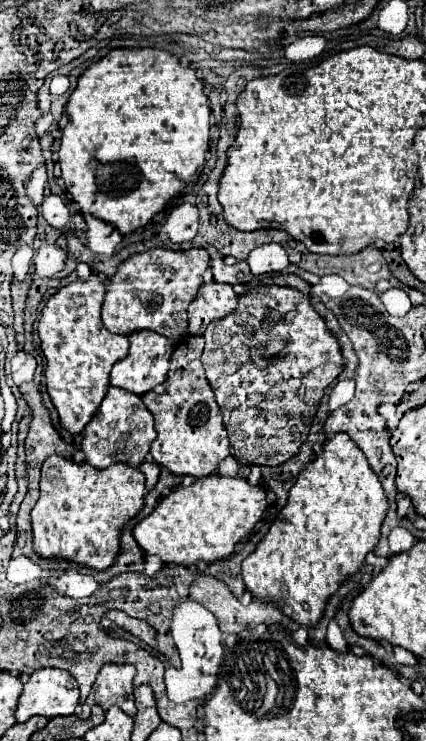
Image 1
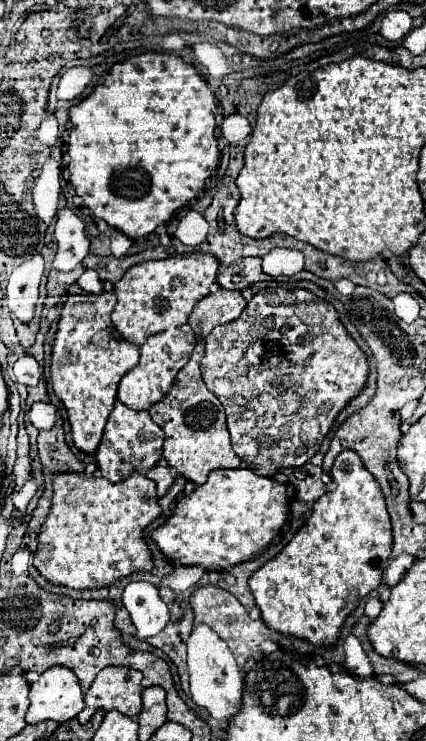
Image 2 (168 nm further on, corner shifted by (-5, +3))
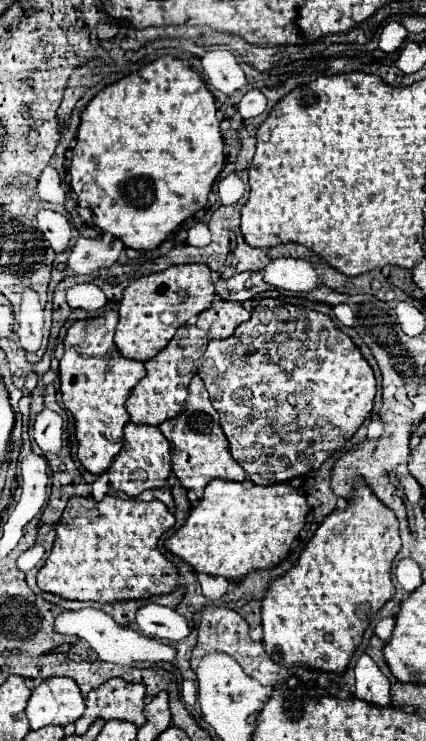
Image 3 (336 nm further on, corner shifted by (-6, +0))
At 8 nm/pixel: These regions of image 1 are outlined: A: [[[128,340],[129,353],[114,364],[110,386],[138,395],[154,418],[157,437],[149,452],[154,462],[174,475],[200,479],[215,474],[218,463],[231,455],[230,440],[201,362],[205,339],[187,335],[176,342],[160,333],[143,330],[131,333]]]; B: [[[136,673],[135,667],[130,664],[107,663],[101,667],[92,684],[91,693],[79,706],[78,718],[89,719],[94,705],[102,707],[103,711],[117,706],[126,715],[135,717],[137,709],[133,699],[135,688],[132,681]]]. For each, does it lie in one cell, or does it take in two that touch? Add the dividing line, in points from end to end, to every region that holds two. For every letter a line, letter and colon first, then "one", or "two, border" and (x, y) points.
A: two, border (177, 342), (171, 354), (165, 378), (161, 383), (148, 390), (142, 397)
B: one

